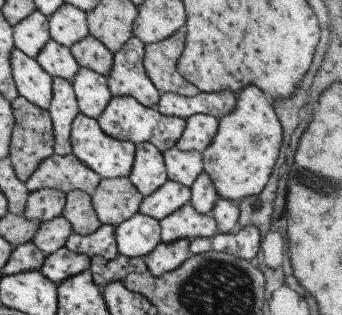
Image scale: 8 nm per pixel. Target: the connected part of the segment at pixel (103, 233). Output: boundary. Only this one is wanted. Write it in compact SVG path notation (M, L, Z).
M101 224L94 233L85 236L73 231L65 246L70 251L87 255L89 258L101 255L102 258L111 260L119 254L115 231L115 226L110 224Z

